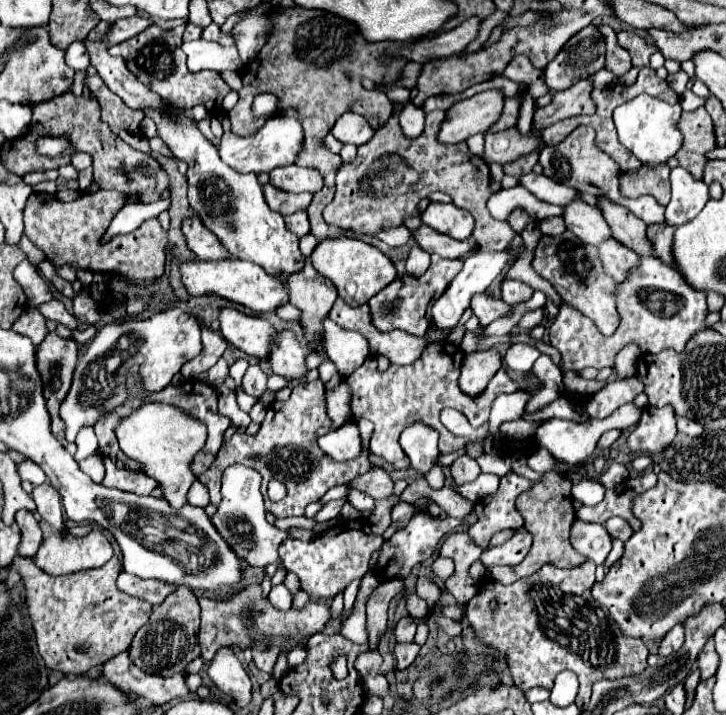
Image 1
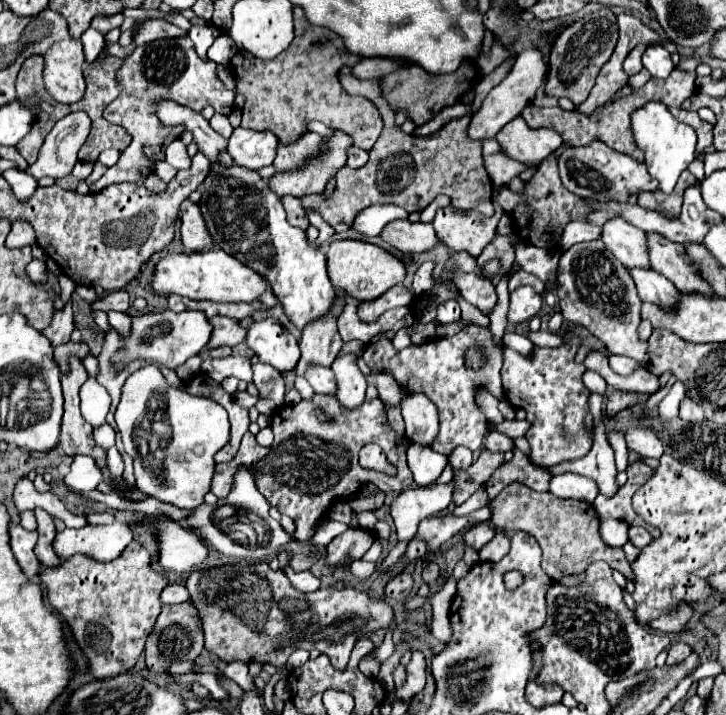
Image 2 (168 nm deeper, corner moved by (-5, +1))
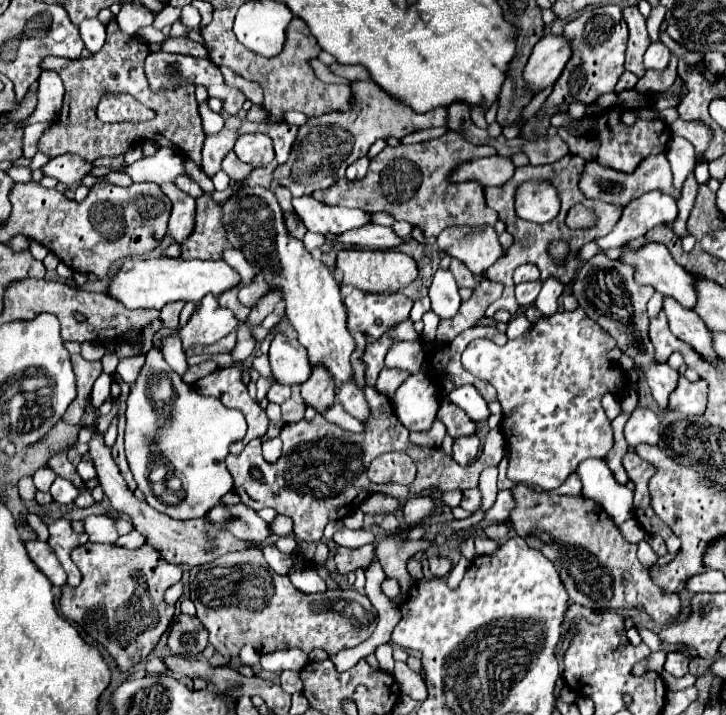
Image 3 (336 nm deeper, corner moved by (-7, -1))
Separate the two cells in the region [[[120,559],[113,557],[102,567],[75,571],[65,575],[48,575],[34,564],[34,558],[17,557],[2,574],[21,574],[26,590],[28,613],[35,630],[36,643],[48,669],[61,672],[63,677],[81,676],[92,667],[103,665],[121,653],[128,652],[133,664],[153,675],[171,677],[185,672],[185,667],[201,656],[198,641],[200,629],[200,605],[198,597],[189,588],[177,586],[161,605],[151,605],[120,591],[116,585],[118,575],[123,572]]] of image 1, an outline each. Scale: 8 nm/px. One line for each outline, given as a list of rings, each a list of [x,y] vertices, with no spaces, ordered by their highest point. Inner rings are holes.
[[[18,556],[10,567],[2,568],[4,575],[8,572],[21,574],[26,590],[26,607],[35,630],[36,643],[48,669],[61,672],[63,677],[81,676],[92,667],[103,665],[117,655],[128,652],[137,631],[151,618],[154,605],[118,589],[117,578],[123,571],[122,561],[115,556],[102,567],[58,576],[48,575],[39,569],[34,564],[34,558]]]
[[[177,586],[161,605],[152,608],[148,623],[137,631],[128,649],[133,664],[153,675],[171,677],[185,672],[185,667],[201,656],[198,641],[200,629],[200,605],[198,597],[189,588]]]

